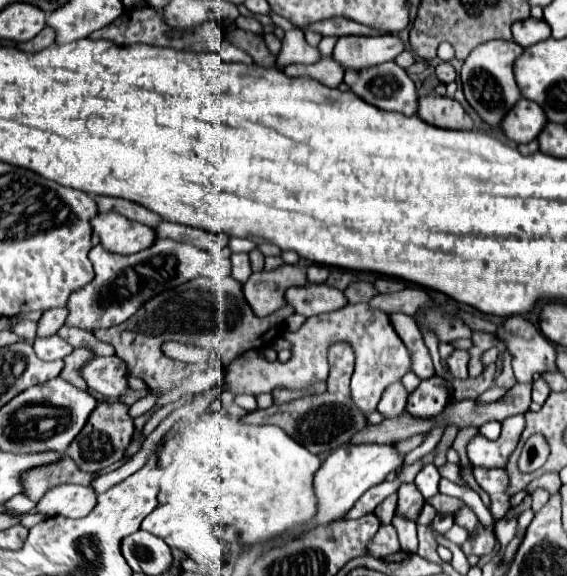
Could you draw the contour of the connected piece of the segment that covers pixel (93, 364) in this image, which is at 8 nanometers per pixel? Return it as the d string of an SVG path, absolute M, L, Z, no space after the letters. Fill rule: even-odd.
M93 357L89 359L83 367L81 367L81 377L85 379L85 383L101 393L107 399L121 399L121 395L127 389L127 365L123 365L123 361L119 361L119 357Z

